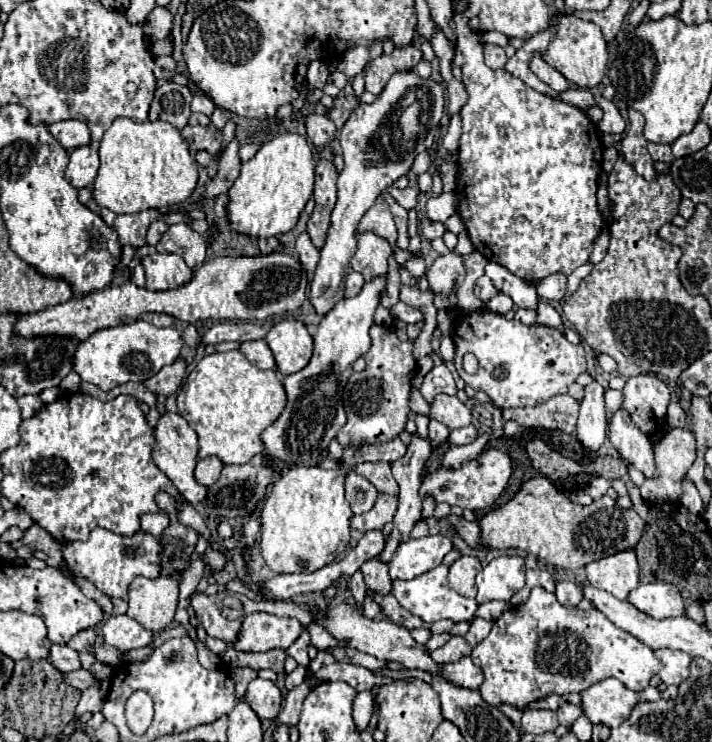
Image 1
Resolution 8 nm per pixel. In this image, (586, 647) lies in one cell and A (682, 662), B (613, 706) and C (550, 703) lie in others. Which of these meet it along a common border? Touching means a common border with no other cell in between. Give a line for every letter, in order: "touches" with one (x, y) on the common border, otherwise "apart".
A: touches (657, 660)
B: touches (608, 678)
C: touches (545, 697)

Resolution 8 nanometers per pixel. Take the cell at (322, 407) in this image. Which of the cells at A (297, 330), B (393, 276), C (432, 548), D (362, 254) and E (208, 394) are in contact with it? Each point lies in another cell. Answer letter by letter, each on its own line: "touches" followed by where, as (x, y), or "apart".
A: touches (307, 363)
B: touches (383, 290)
C: apart
D: touches (375, 276)
E: touches (277, 417)

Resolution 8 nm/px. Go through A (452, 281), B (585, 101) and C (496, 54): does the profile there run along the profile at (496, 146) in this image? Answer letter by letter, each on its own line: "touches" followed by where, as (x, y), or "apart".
A: touches (470, 240)
B: touches (571, 104)
C: touches (487, 64)

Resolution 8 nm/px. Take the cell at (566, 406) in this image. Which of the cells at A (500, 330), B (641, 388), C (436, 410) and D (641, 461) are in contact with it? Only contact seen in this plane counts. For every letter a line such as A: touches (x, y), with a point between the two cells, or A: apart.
A: touches (534, 404)
B: apart
C: apart
D: apart

